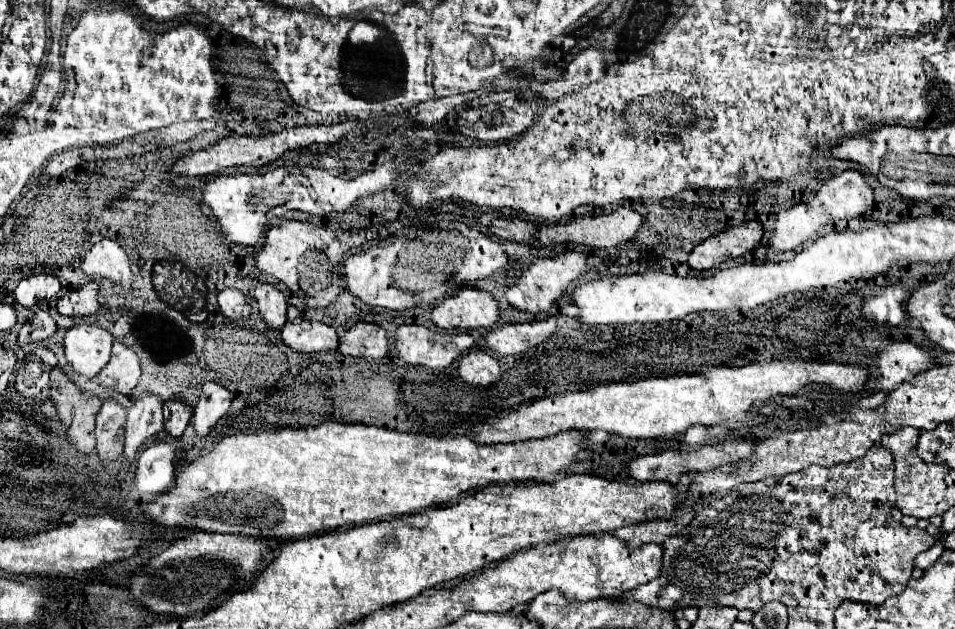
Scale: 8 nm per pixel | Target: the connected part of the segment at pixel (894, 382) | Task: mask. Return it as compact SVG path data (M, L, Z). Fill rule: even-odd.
M895 342L877 354L875 364L879 366L877 384L881 390L893 390L901 382L911 380L923 368L931 368L933 354L931 350L923 350L911 342Z

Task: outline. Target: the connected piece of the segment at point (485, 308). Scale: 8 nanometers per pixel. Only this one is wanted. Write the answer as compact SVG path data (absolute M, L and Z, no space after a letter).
M461 288L455 296L445 298L431 312L431 322L445 330L493 328L499 320L499 306L487 292Z

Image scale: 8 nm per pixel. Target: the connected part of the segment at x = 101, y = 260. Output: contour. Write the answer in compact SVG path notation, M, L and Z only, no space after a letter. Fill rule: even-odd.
M103 238L85 254L81 260L81 272L91 278L105 278L113 284L123 284L131 276L129 258L113 238Z

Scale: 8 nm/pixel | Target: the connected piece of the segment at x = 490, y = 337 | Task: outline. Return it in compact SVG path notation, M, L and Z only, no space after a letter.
M549 318L545 322L517 322L517 324L503 324L489 330L483 338L487 346L503 356L521 354L539 342L551 338L557 330L557 318Z

